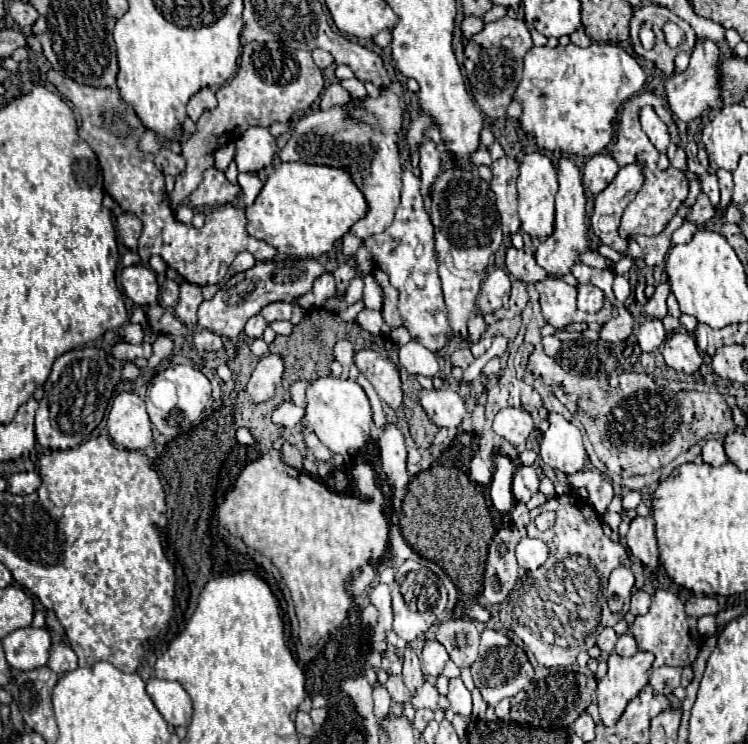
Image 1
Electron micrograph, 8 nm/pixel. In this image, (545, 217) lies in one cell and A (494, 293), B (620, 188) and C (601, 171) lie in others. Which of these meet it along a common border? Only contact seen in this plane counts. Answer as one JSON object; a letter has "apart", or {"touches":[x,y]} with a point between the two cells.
{"A":"apart","B":"apart","C":"apart"}

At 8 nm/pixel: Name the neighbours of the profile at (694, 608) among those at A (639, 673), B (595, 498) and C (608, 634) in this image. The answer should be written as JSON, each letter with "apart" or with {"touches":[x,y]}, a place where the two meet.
{"A":"apart","B":"apart","C":"apart"}

